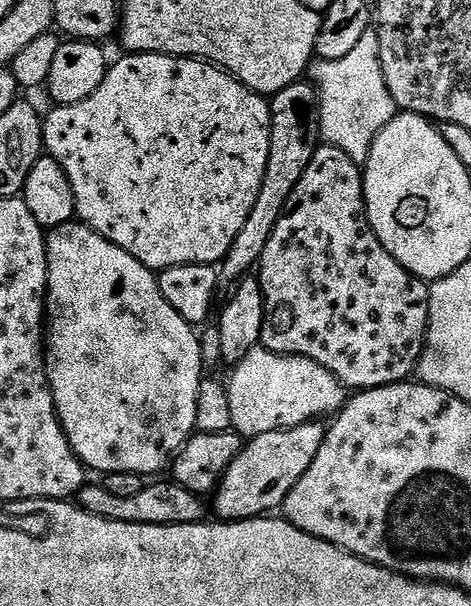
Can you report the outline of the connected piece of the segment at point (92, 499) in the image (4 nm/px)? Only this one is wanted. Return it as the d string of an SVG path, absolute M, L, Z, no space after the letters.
M175 480L168 482L156 482L146 484L142 492L135 496L114 496L102 484L86 484L78 495L79 509L90 512L99 518L105 518L111 522L125 522L126 524L146 524L147 526L189 526L195 522L205 521L205 499L199 494L190 492L182 484Z

